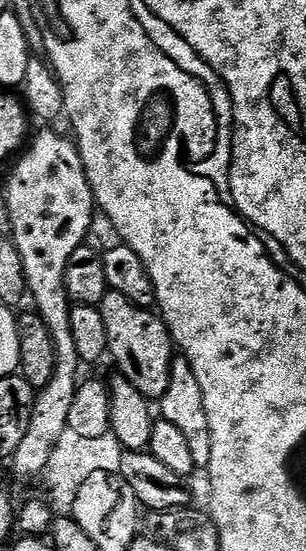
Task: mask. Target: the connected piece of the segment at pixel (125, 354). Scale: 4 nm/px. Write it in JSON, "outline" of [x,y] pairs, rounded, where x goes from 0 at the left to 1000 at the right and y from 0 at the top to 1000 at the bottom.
{"outline":[[[350,528],[343,544],[320,555],[330,566],[330,581],[343,581],[343,603],[356,603],[356,637],[359,655],[376,655],[389,662],[386,677],[422,690],[422,697],[435,697],[435,704],[448,704],[448,711],[461,711],[487,726],[526,726],[539,719],[539,704],[552,704],[552,682],[559,681],[559,653],[575,648],[578,630],[559,619],[559,606],[546,599],[546,588],[529,575],[503,561],[477,555],[451,555],[422,544],[408,544],[408,537],[395,537],[395,530]]]}

